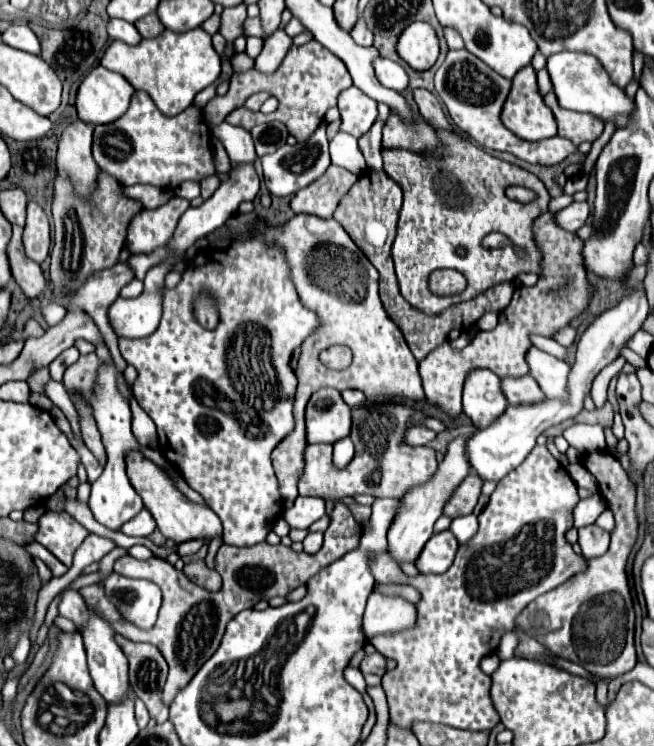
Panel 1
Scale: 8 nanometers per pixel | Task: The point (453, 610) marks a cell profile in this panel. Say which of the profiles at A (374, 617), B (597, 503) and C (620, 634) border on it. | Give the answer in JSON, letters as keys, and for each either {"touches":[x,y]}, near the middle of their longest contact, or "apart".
{"A":{"touches":[401,630]},"B":{"touches":[571,513]},"C":{"touches":[546,593]}}

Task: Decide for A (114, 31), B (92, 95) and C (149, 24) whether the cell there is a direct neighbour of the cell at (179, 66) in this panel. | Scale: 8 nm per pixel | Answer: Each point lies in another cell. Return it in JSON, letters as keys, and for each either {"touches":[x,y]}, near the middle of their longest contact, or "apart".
{"A":{"touches":[125,42]},"B":{"touches":[118,73]},"C":{"touches":[155,36]}}

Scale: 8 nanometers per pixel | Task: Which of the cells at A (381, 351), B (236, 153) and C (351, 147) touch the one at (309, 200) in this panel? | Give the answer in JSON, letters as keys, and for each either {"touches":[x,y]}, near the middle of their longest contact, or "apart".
{"A":{"touches":[314,215]},"B":"apart","C":{"touches":[345,168]}}

